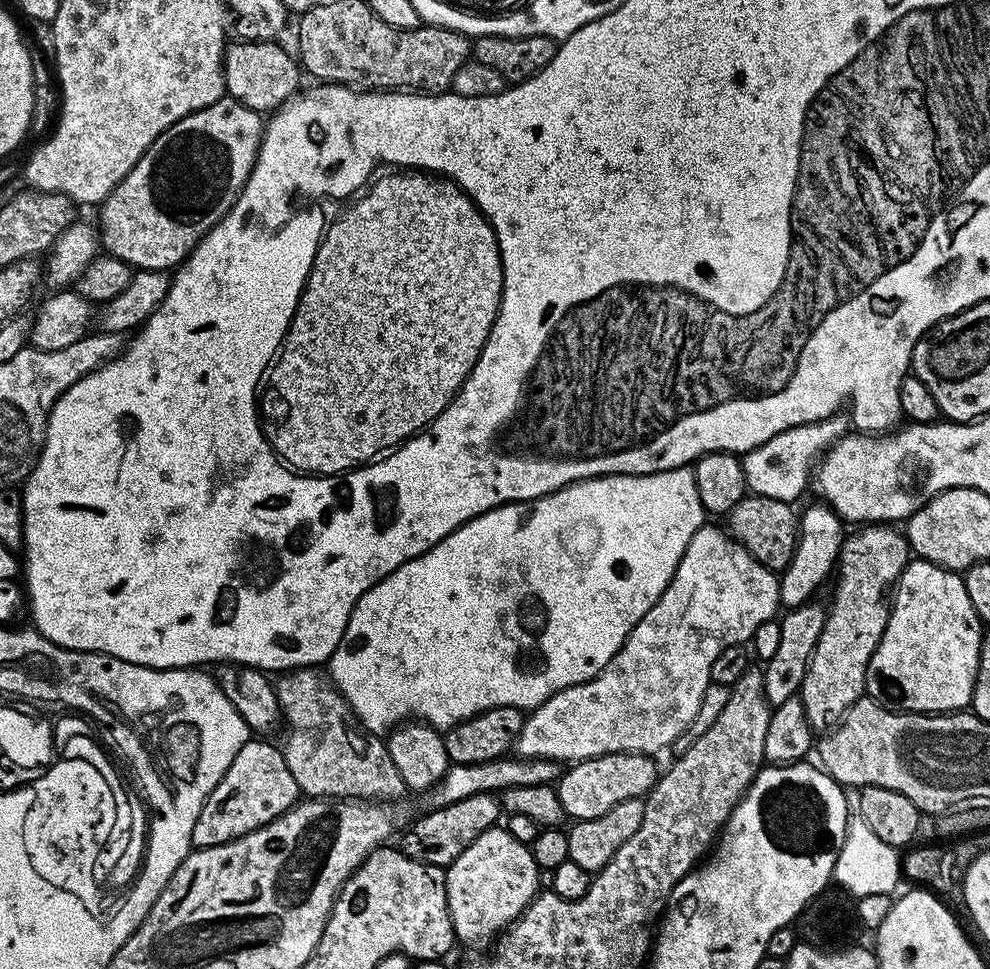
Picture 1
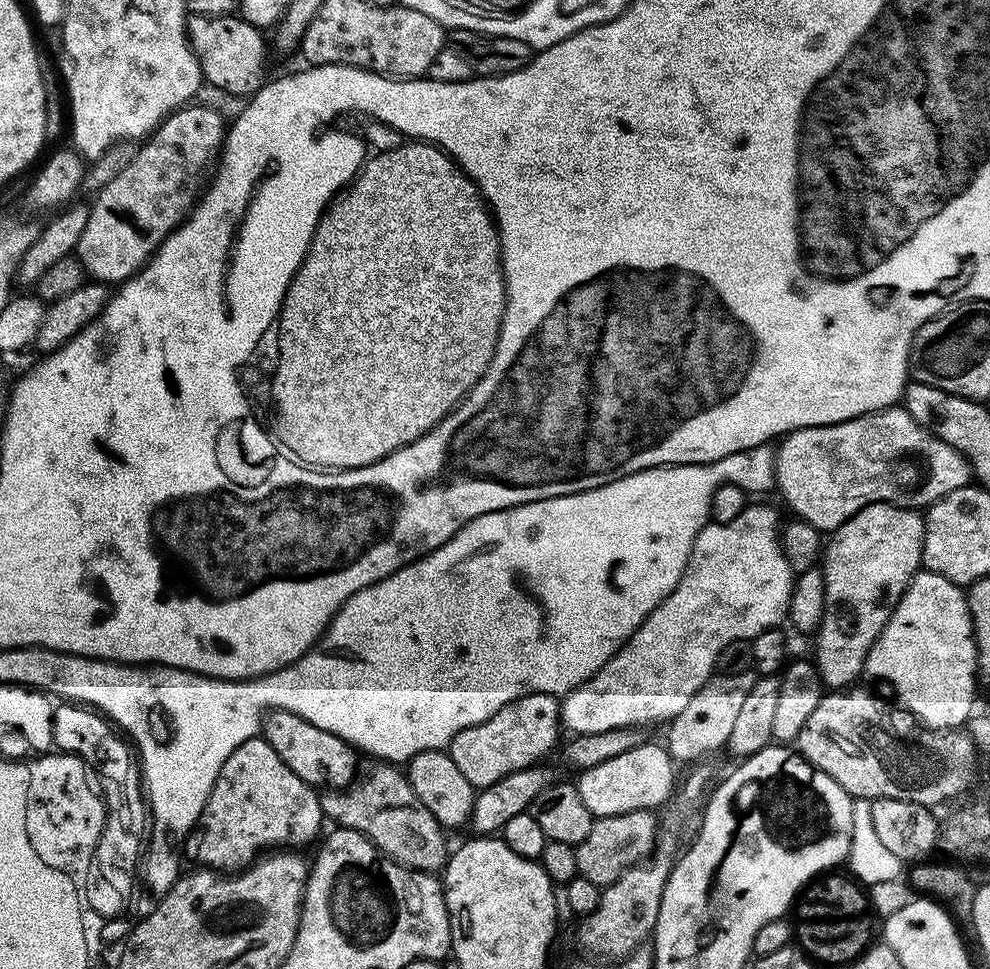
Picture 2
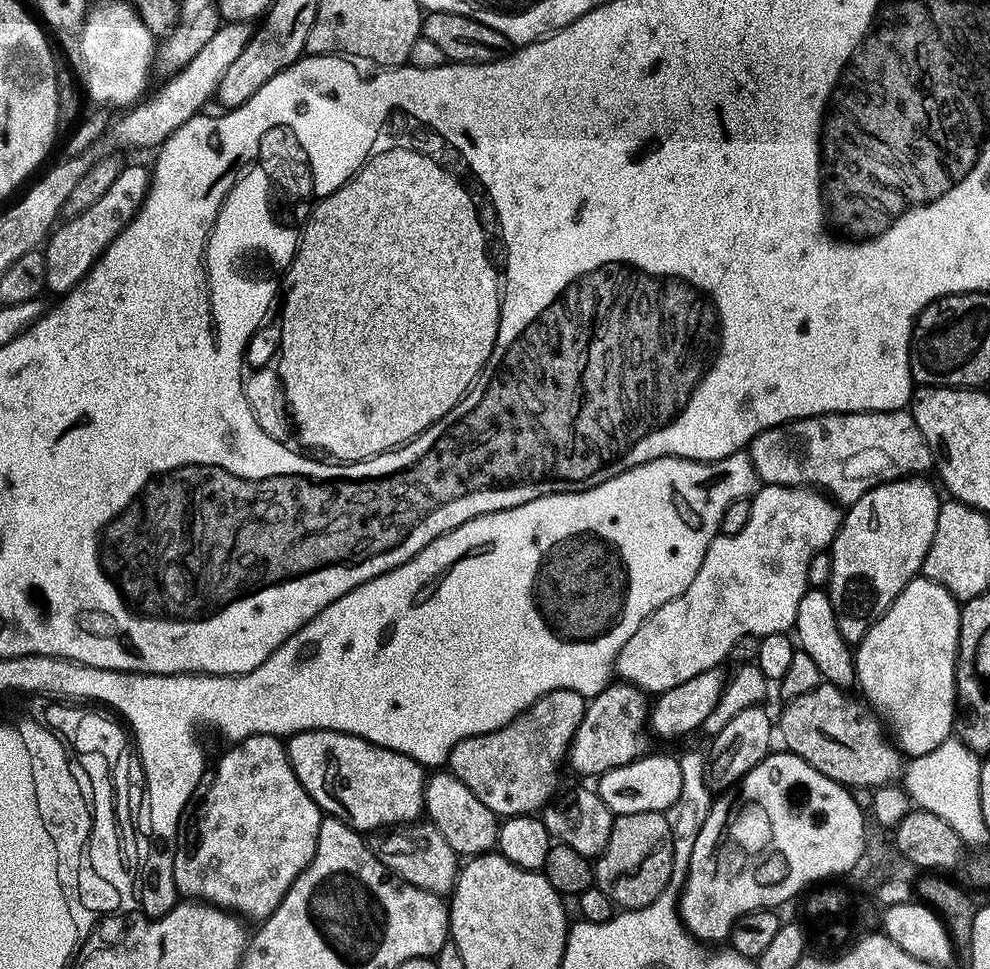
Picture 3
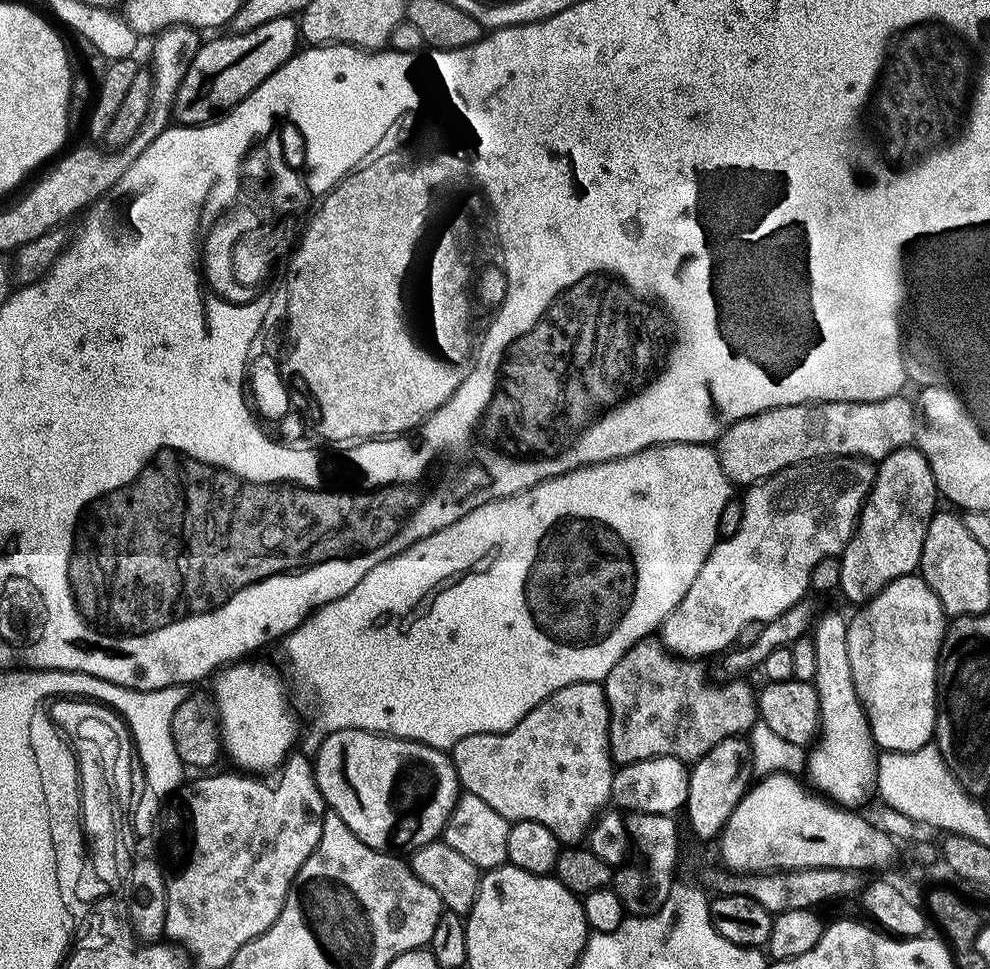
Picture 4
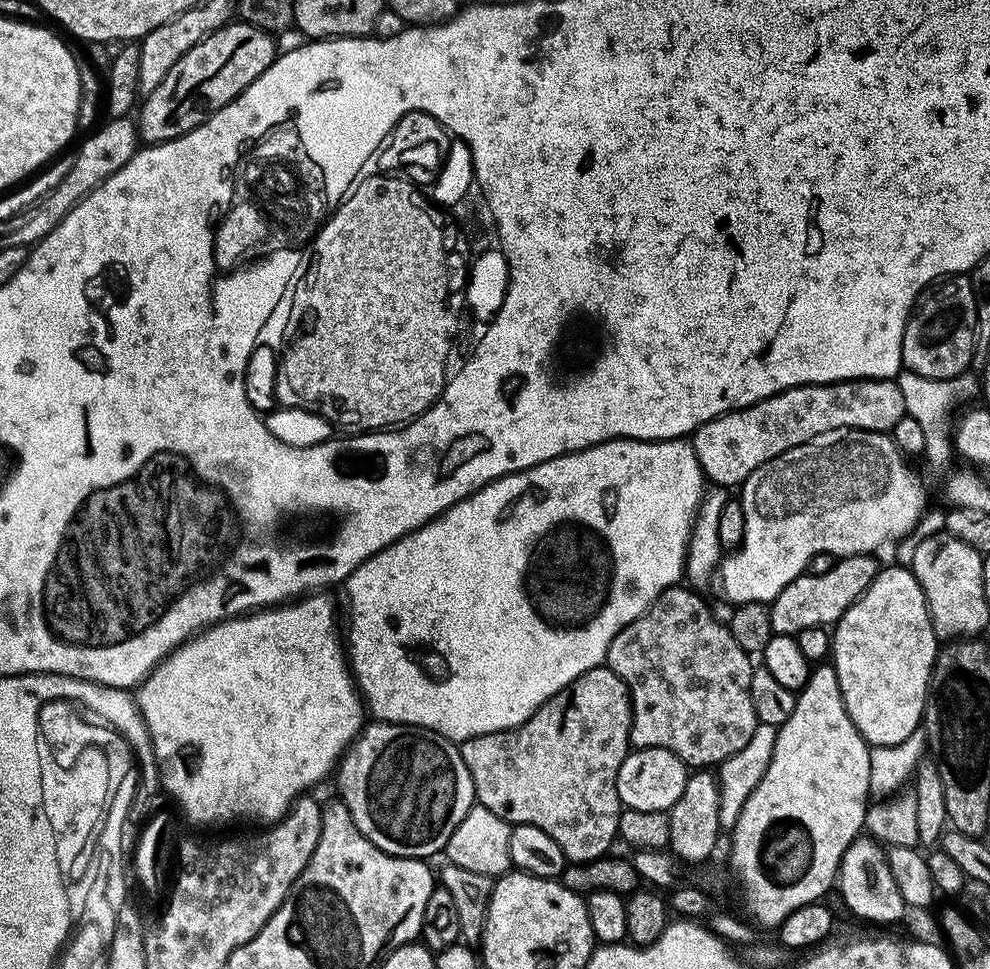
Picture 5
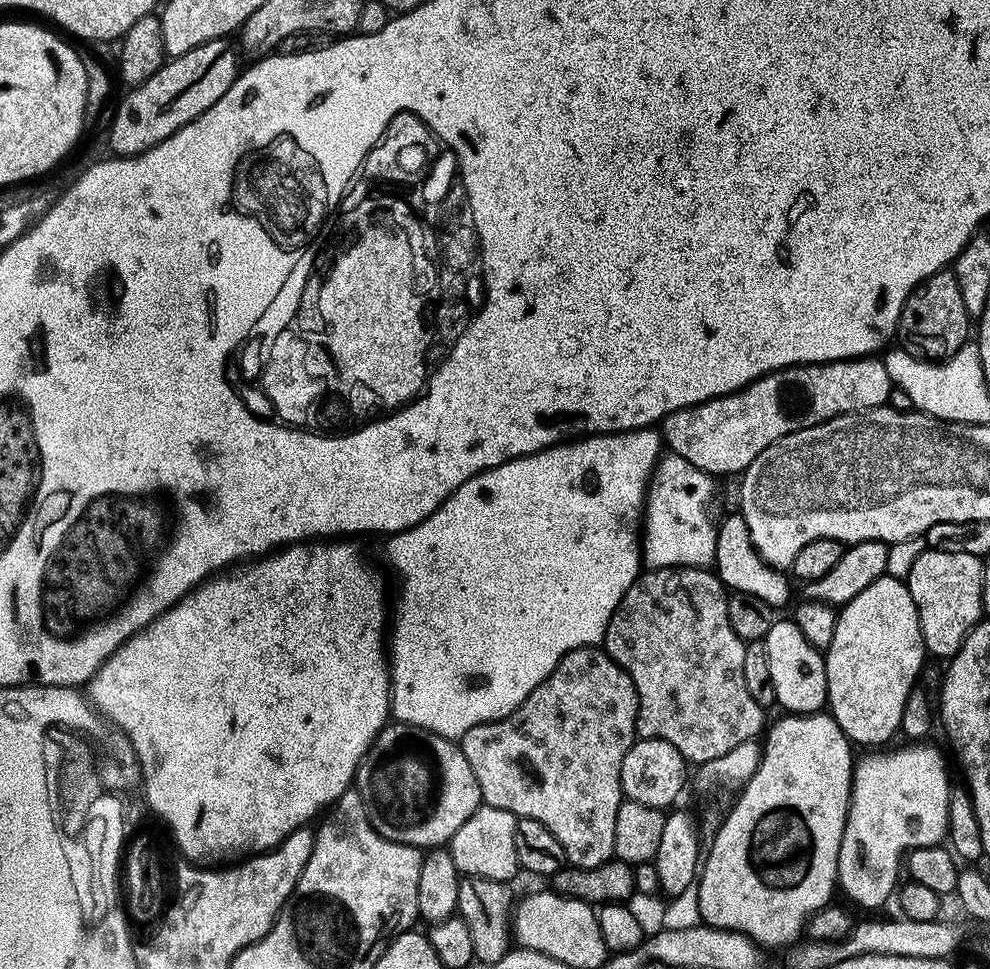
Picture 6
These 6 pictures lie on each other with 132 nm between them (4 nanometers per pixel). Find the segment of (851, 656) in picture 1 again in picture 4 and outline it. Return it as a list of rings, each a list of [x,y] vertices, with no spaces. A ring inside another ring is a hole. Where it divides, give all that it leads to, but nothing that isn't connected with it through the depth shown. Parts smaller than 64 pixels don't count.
[[[899,448],[879,461],[872,491],[858,513],[856,531],[839,555],[839,594],[855,606],[863,606],[890,582],[913,575],[920,566],[926,530],[938,511],[936,500],[934,474],[919,448]]]

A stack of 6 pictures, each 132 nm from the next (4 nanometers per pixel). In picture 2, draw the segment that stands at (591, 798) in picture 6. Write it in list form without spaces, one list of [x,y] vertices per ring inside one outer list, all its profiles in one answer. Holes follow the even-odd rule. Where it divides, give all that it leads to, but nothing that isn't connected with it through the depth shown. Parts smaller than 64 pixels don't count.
[[[545,692],[520,696],[514,702],[502,706],[498,714],[486,718],[486,722],[478,722],[459,732],[448,744],[448,757],[473,788],[479,790],[494,786],[494,782],[506,778],[506,774],[539,765],[543,761],[540,759],[550,755],[556,743],[561,743],[560,705],[561,701],[557,697]]]

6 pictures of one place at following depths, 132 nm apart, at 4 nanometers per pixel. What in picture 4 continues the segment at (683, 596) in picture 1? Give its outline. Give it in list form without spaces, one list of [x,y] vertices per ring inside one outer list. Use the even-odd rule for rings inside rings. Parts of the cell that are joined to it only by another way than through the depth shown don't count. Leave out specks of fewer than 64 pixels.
[[[833,456],[826,460],[814,460],[806,464],[795,464],[789,468],[783,468],[781,472],[774,473],[768,479],[751,485],[747,489],[748,497],[743,497],[742,500],[744,506],[742,526],[738,526],[735,534],[723,537],[713,546],[711,554],[708,555],[706,562],[702,566],[702,570],[698,570],[698,578],[694,578],[694,586],[690,586],[690,590],[686,590],[686,598],[682,598],[682,602],[678,602],[678,606],[665,618],[664,623],[660,625],[658,636],[664,647],[673,656],[681,658],[704,658],[700,656],[712,655],[715,657],[717,654],[731,649],[739,641],[742,626],[749,625],[750,623],[765,625],[768,621],[778,618],[778,614],[782,614],[790,606],[801,603],[805,599],[804,592],[807,593],[809,591],[810,574],[814,570],[814,566],[817,566],[818,562],[827,556],[839,557],[840,553],[847,546],[848,539],[856,531],[858,513],[864,501],[868,499],[868,493],[872,491],[872,483],[876,480],[876,470],[877,465],[873,461],[865,460],[858,456]]]

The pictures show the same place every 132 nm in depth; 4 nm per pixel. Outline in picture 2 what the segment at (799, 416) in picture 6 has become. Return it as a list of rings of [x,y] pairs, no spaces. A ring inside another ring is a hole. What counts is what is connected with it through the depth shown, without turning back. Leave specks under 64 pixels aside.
[[[893,406],[884,408],[880,412],[867,412],[858,418],[850,418],[846,422],[838,422],[837,424],[823,424],[822,426],[810,426],[809,428],[799,428],[788,433],[779,441],[778,447],[775,449],[776,454],[776,482],[775,487],[780,488],[780,492],[784,495],[784,500],[797,512],[795,514],[801,521],[808,523],[821,534],[831,534],[835,532],[838,526],[842,526],[842,522],[846,522],[854,514],[858,514],[858,510],[862,510],[871,504],[897,504],[903,508],[914,508],[917,510],[927,509],[929,504],[938,502],[946,494],[950,494],[959,488],[969,487],[970,484],[970,465],[968,459],[958,450],[954,450],[954,446],[950,446],[946,442],[942,442],[942,438],[938,438],[934,434],[930,434],[918,422],[914,422],[912,415],[902,406]]]

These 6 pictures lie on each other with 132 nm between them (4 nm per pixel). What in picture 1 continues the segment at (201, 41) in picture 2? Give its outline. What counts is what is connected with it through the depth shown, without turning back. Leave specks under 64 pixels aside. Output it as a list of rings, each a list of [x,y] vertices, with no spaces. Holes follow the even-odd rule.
[[[246,40],[235,43],[229,43],[224,53],[224,86],[227,95],[255,112],[268,114],[299,91],[301,65],[297,57],[293,53],[291,56],[280,42]]]

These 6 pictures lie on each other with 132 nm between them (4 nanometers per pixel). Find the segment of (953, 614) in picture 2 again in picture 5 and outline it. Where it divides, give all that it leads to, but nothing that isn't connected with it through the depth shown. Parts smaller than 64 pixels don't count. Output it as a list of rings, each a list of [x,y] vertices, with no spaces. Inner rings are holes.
[[[891,566],[892,568],[881,567],[877,571],[874,582],[857,600],[846,610],[842,619],[837,620],[834,625],[834,631],[831,633],[832,646],[830,649],[830,660],[836,670],[838,686],[842,690],[842,698],[854,726],[860,732],[861,736],[868,741],[869,745],[890,748],[894,744],[902,743],[910,734],[921,727],[924,714],[924,702],[928,698],[928,681],[932,679],[932,670],[936,662],[936,653],[938,651],[938,637],[932,629],[932,620],[928,617],[928,607],[926,598],[916,581],[916,575],[912,573],[908,566]]]

